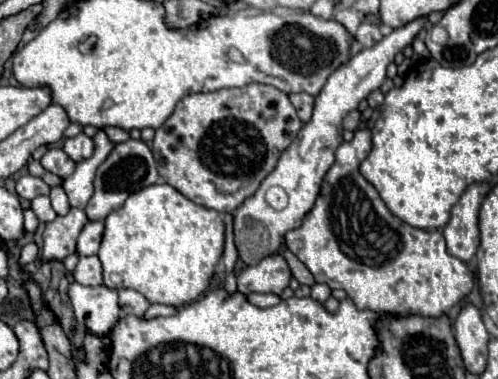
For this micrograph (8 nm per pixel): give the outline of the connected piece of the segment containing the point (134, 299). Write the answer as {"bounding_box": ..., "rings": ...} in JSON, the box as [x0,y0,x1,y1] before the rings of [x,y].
{"bounding_box":[116,290,150,316],"rings":[[[116,290],[118,300],[120,300],[120,308],[124,314],[132,314],[132,316],[142,316],[150,302],[136,290]]]}

